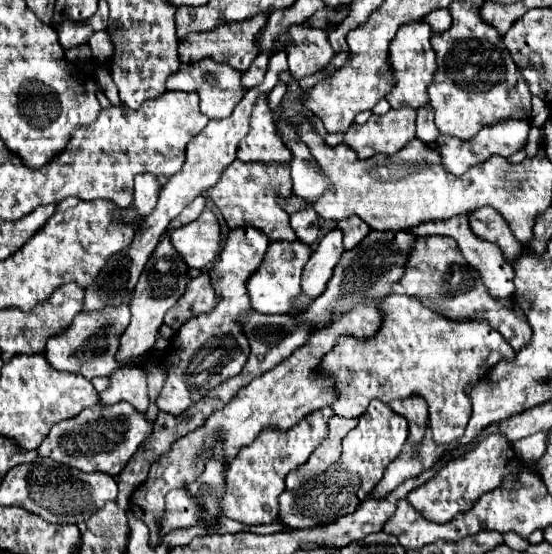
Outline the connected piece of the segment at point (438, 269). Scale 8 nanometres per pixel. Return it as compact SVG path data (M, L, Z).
M430 235L430 237L416 239L408 253L406 271L400 279L400 285L406 291L406 295L420 299L428 309L444 317L450 317L456 321L464 321L464 319L488 321L490 327L496 329L512 345L514 351L520 351L524 345L530 343L532 329L526 321L526 315L518 307L518 303L514 299L490 297L478 271L466 263L466 259L462 257L452 237Z

